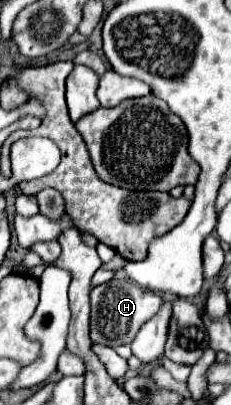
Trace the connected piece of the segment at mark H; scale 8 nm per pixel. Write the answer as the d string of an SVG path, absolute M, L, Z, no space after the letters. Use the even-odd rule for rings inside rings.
M116 272L116 276L110 282L100 284L90 292L90 302L92 302L92 318L90 318L92 342L102 342L106 346L116 348L120 344L132 344L140 326L158 312L164 300L162 296L136 286L122 272Z

